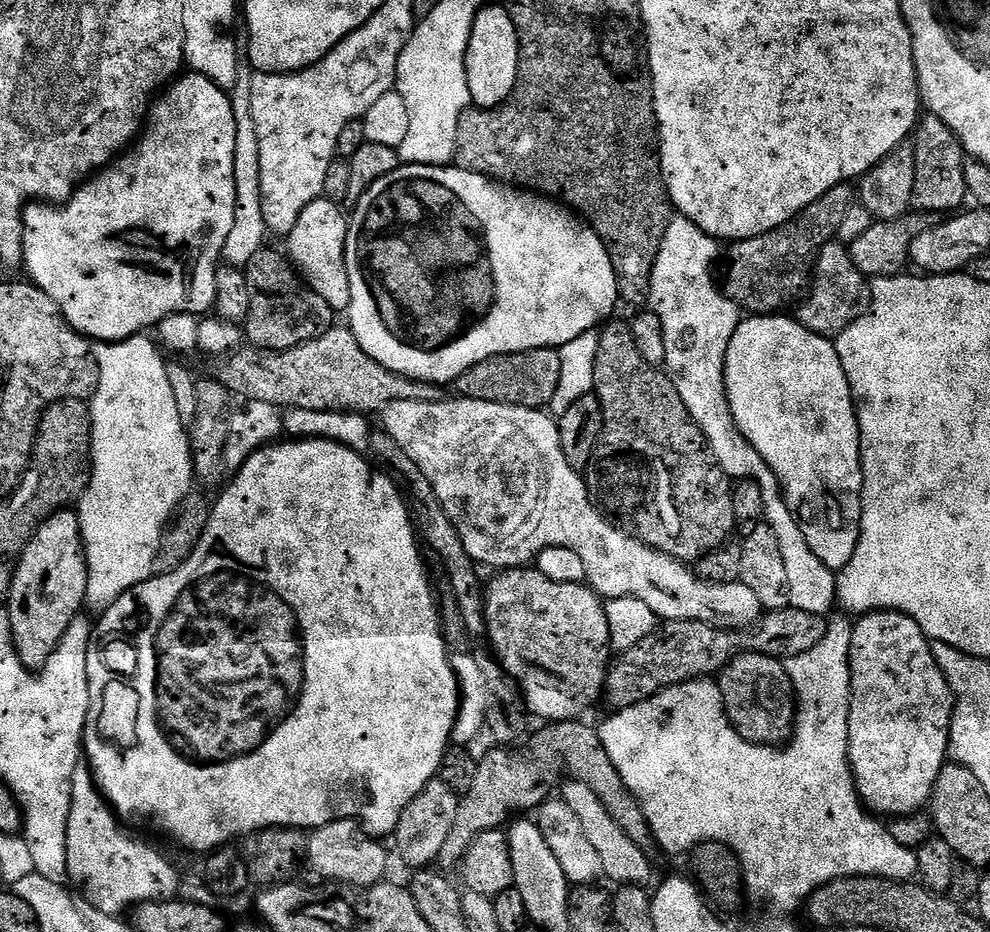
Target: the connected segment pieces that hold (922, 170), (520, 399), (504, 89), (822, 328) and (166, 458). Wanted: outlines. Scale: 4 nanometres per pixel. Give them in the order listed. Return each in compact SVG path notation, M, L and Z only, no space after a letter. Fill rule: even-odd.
M931 114L921 115L910 140L916 157L914 158L914 194L912 208L929 214L952 214L965 207L968 200L964 161L966 153L960 140L942 122L942 118Z
M535 348L514 354L498 354L470 366L454 382L459 395L465 400L481 400L482 402L498 402L506 406L522 406L523 408L547 409L554 398L554 390L558 390L558 378L562 378L562 358L554 348Z
M489 3L487 8L481 8L474 18L474 26L470 30L470 42L466 50L466 82L470 90L472 104L477 108L496 108L508 100L509 94L514 90L518 70L520 69L520 36L516 32L514 22L510 18L507 7Z
M833 242L822 246L810 277L810 291L795 309L794 316L802 326L806 326L806 330L819 336L835 338L865 312L869 299L869 281L860 273L858 266L854 266L849 245L844 242Z
M141 334L125 340L100 342L94 348L100 381L98 390L90 398L90 475L88 489L78 501L78 515L84 539L84 557L88 563L87 603L97 604L100 610L153 575L156 552L160 549L160 539L168 521L182 498L186 498L194 488L190 436L178 414L178 402L174 402L170 378L166 378L168 364L160 357L157 341L150 337Z

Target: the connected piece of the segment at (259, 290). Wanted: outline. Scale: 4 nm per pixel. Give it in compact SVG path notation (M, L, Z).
M264 246L243 267L244 277L250 286L250 314L242 328L246 333L247 343L251 347L264 348L267 352L285 352L326 334L334 326L334 320L332 320L334 311L327 304L326 299L305 284L289 257L283 251L280 252L275 252L270 246Z

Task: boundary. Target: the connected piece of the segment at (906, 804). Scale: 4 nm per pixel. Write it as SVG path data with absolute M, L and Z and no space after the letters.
M883 610L866 612L853 623L853 637L850 638L849 644L852 704L848 708L848 761L852 767L852 776L856 780L856 790L860 794L864 807L884 818L909 816L912 812L921 811L931 801L934 782L938 782L938 774L944 769L950 756L948 742L952 729L954 697L952 688L948 685L948 679L942 674L938 662L934 662L932 646L933 641L928 639L928 635L924 633L922 626L918 626L918 622L914 622L914 618L910 618L901 612L885 612Z

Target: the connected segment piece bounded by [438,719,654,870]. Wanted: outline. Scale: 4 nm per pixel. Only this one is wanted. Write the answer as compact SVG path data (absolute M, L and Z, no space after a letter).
M574 719L549 723L545 732L540 732L532 741L527 741L528 748L513 750L508 746L496 746L493 747L493 752L479 757L474 786L470 786L470 790L460 796L458 818L454 818L454 830L450 830L446 842L442 842L438 861L441 869L455 869L467 854L470 842L474 842L478 834L503 829L517 814L528 814L539 809L540 805L553 795L552 787L561 783L564 760L568 763L567 775L571 779L588 784L590 790L598 794L602 806L606 806L610 818L614 818L614 822L618 822L618 826L626 830L630 842L634 842L634 846L644 852L653 851L652 831L646 822L646 814L642 814L638 798L630 794L626 782L622 782L622 774L618 774L614 762L610 762L610 754L606 754L606 746L602 746L599 731L588 724L580 723L584 722Z

